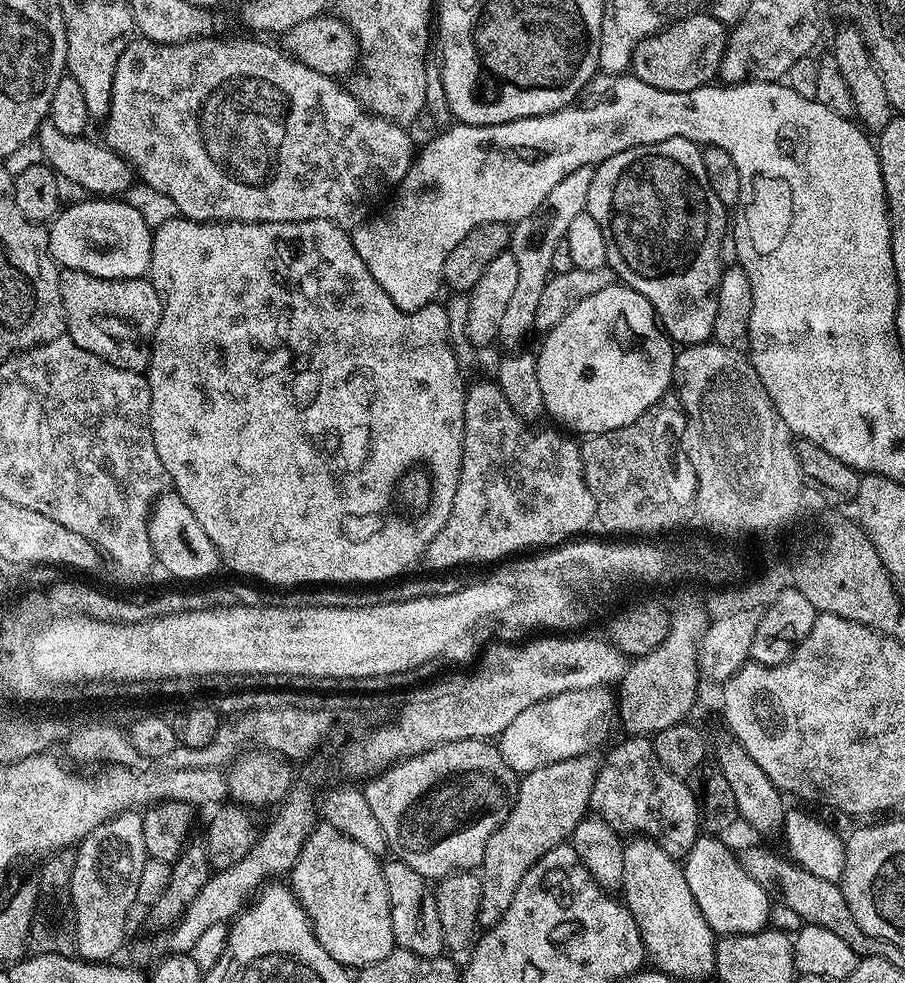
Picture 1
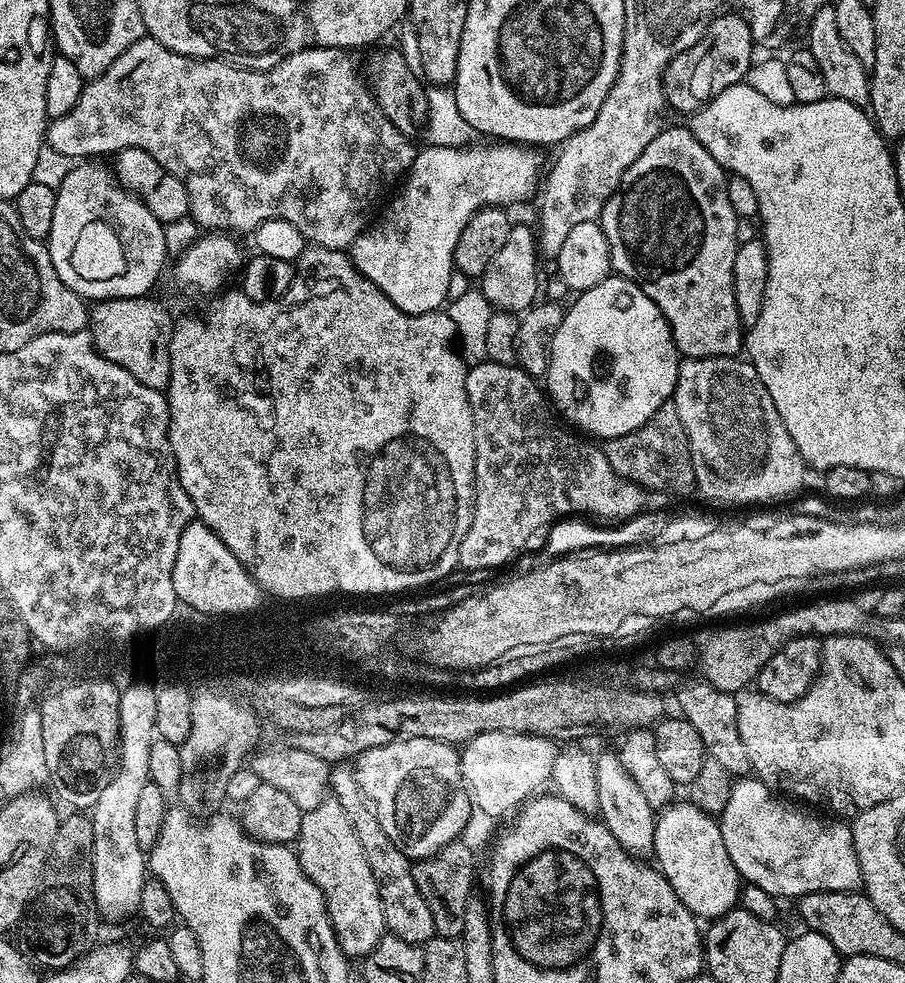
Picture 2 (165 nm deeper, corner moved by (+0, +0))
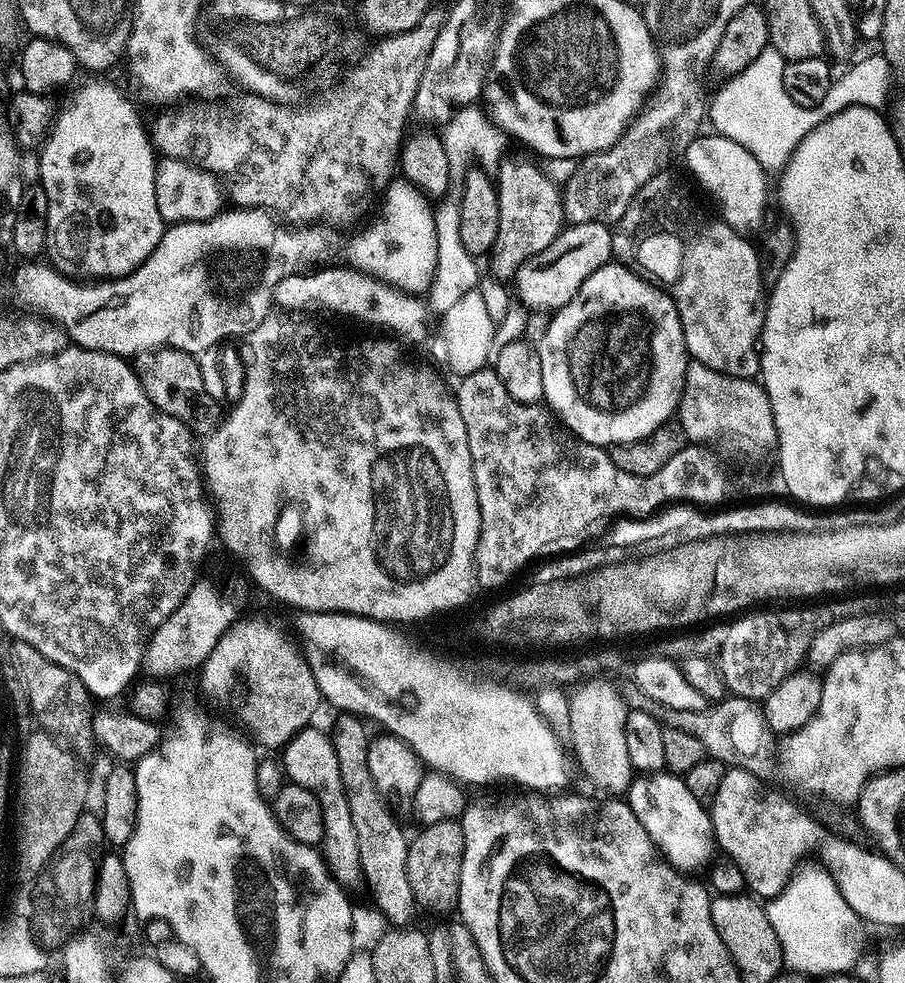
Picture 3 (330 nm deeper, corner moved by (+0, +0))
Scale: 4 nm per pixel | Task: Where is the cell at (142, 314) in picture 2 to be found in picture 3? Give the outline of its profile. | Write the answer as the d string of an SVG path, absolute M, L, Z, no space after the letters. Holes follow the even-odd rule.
M153 348L151 352L137 354L134 367L136 377L142 382L142 390L146 390L150 402L154 402L158 410L188 425L197 437L203 438L212 431L217 416L212 396L204 385L204 372L196 360L199 359L193 353L178 348Z

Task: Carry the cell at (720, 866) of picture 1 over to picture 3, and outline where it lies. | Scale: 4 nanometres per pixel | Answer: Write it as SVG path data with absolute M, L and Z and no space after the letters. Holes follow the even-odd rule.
M667 770L637 775L628 787L626 803L634 810L634 818L646 826L646 834L650 834L660 855L673 868L685 874L696 874L699 868L709 867L712 851L715 853L718 848L716 835L712 833L712 818L705 804L690 794L683 775Z

